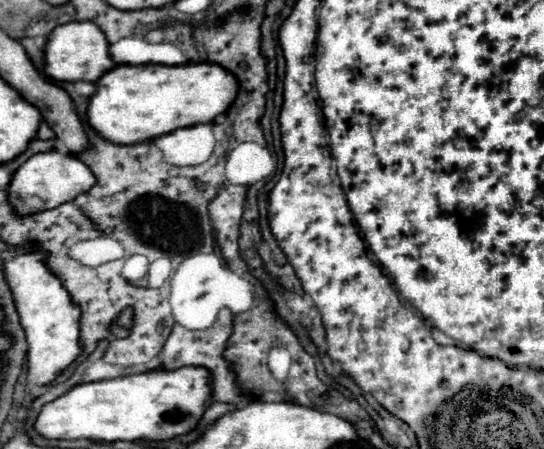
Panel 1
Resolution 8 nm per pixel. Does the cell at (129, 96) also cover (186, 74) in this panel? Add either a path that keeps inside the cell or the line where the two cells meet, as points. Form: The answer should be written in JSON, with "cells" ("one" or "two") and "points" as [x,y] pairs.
{"cells":"one","points":[[140,103]]}

